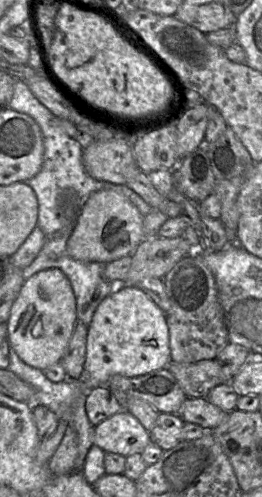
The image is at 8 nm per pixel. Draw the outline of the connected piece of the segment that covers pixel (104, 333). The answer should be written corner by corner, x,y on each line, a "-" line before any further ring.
120,283
111,294
100,302
94,312
88,326
85,366
78,380
85,385
85,392
89,392
95,387
106,385
113,375
142,376
166,368
170,361
169,329
166,314
140,288

